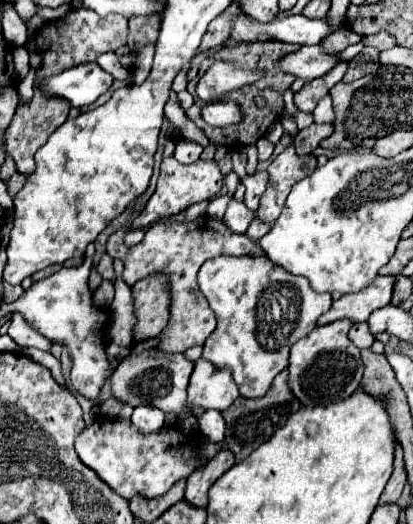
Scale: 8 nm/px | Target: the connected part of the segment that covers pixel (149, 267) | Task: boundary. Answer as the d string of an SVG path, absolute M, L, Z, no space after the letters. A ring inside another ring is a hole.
M202 215L194 221L159 222L147 229L144 239L138 245L126 247L124 237L130 231L130 225L122 225L116 233L110 235L106 251L110 257L120 257L124 261L124 281L132 287L136 281L148 277L154 271L170 275L170 291L172 291L172 309L170 321L162 331L160 349L170 353L184 353L194 345L204 345L204 341L212 335L216 327L216 313L210 309L208 301L198 289L196 273L206 259L214 255L260 255L260 247L252 243L246 235L232 233L222 221Z

